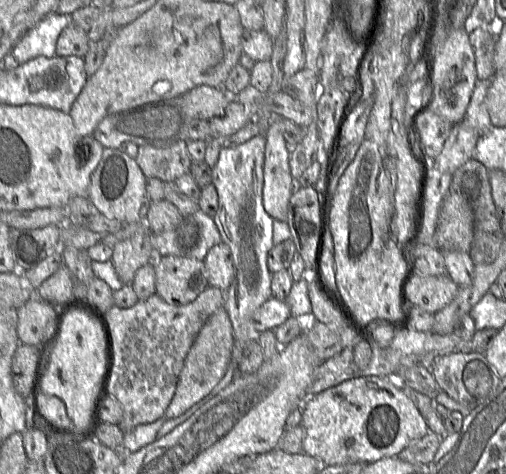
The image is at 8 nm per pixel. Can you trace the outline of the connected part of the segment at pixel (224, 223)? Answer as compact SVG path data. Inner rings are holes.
M257 135L238 146L223 146L218 161L212 170L212 184L218 193L218 210L214 222L221 234L222 241L231 250L234 279L225 291L224 308L229 313L233 327L234 344L227 370L219 383L195 403L187 411L175 418L167 419L157 433L157 439L171 432L186 421L201 406L207 403L233 380L234 369L237 368L243 351L252 340L258 340L260 332L253 325L253 314L271 296L271 276L267 264L267 256L275 244L291 239L287 221L274 220L265 210L263 204L264 161L266 137Z

